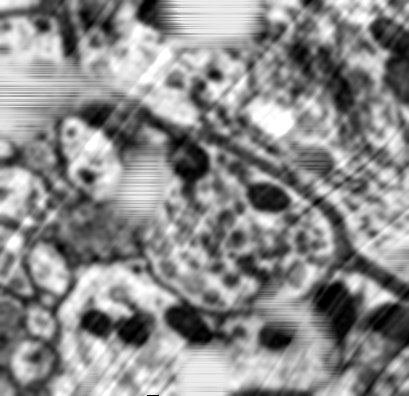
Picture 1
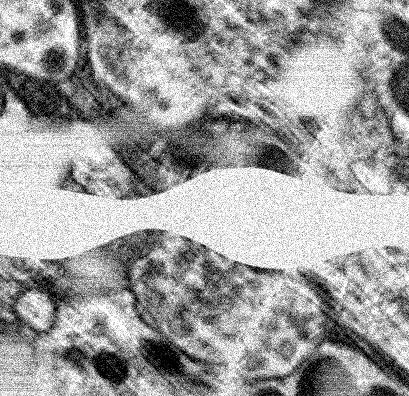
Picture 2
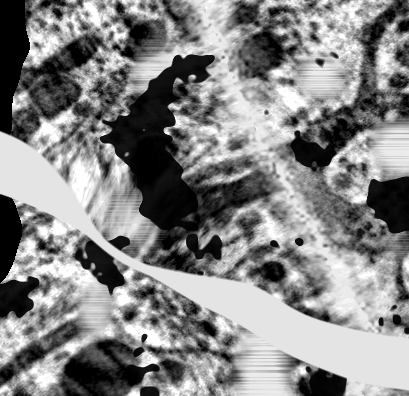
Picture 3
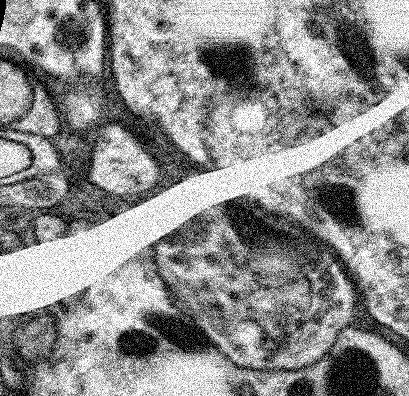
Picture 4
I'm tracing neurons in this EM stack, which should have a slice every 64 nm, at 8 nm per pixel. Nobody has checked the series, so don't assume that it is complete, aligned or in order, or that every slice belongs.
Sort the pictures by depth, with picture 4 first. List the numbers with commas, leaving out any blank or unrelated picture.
4, 3, 2, 1

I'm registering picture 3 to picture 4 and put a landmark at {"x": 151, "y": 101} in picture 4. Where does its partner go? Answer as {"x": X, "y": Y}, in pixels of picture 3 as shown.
{"x": 325, "y": 105}

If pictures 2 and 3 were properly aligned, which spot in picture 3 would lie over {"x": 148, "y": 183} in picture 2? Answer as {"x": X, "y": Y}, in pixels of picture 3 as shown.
{"x": 308, "y": 176}

